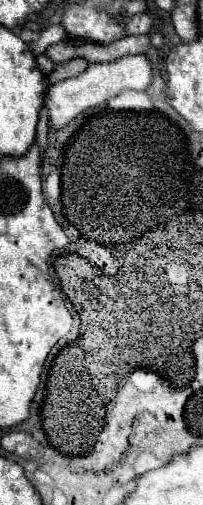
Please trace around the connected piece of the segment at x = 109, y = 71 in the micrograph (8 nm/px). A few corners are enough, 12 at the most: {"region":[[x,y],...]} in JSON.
{"region":[[147,55],[91,63],[45,93],[49,129],[153,83]]}

